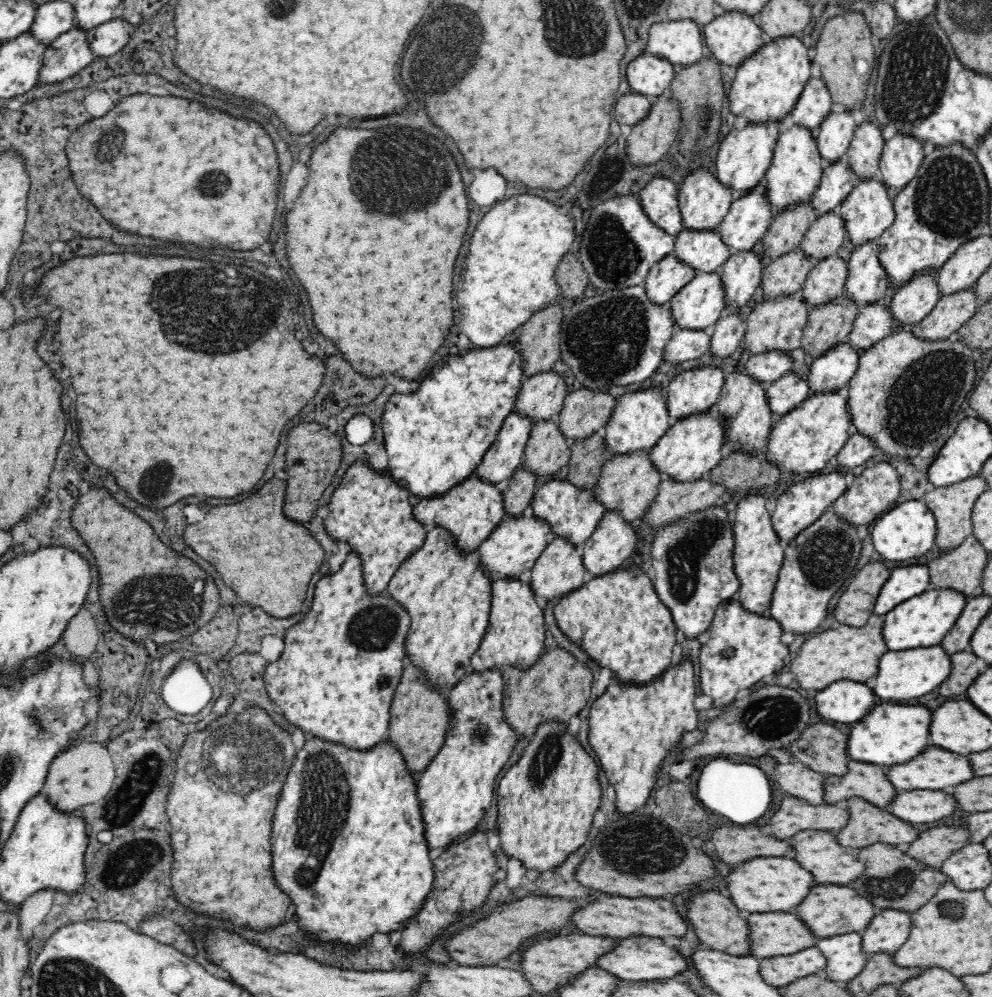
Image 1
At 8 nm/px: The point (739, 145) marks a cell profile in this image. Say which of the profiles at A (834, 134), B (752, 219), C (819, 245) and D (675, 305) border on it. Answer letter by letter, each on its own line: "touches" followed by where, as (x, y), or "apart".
A: apart
B: touches (751, 190)
C: apart
D: apart

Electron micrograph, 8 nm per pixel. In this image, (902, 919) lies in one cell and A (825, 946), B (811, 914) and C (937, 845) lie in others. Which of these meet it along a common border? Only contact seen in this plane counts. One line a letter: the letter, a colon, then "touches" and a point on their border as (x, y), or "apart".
A: touches (861, 945)
B: touches (870, 921)
C: apart

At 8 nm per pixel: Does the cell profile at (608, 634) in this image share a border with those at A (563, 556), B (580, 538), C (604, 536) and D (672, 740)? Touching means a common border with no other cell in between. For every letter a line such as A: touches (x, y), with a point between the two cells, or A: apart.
A: touches (573, 590)
B: apart
C: touches (613, 571)
D: touches (639, 684)

